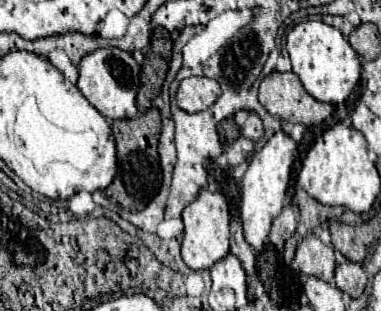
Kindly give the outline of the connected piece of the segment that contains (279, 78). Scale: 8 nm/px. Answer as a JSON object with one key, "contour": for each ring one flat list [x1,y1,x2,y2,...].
{"contour":[[271,72,263,78,259,102,271,116,303,126,317,126,333,112,331,104,319,102,307,94,293,72]]}

